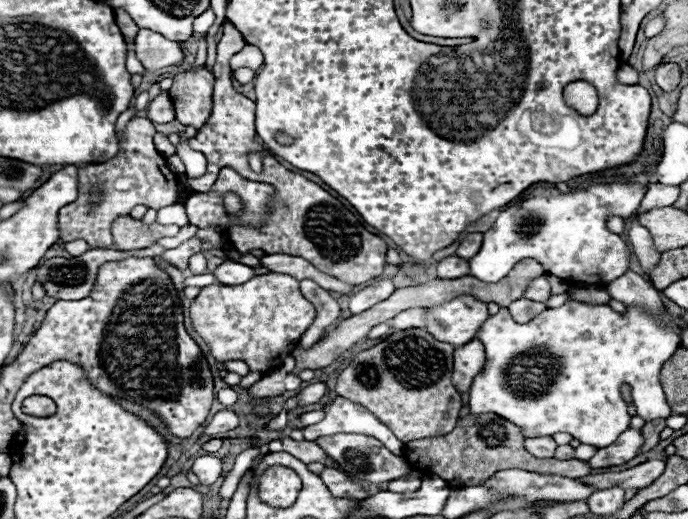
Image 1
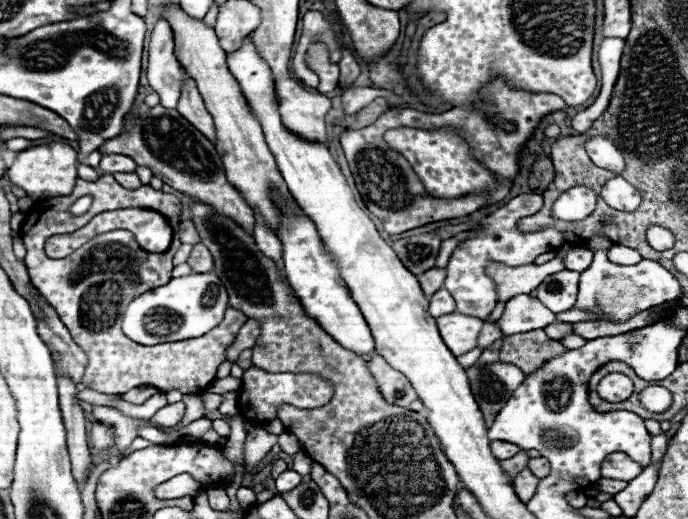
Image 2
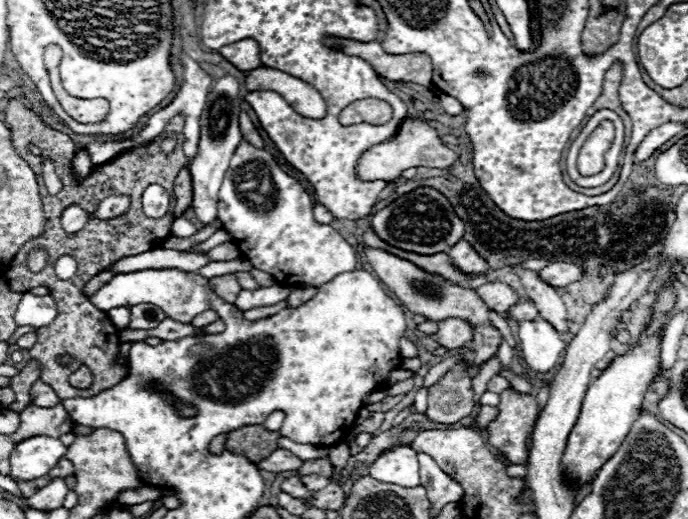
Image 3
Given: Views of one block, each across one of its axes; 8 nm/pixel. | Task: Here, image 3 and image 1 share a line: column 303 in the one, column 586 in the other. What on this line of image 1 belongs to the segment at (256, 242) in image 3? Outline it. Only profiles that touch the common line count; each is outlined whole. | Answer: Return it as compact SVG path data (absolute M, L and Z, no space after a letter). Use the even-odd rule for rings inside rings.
M612 182L612 184L590 184L588 188L572 190L572 192L560 192L558 188L546 188L540 186L532 190L526 198L522 198L518 204L510 206L508 210L500 212L494 226L484 232L484 242L480 252L470 258L470 276L492 284L500 282L516 262L524 258L532 258L544 266L548 274L554 274L558 278L564 278L568 282L582 282L582 284L598 284L604 286L612 282L614 278L622 276L630 266L630 248L622 240L622 236L608 230L606 222L610 216L630 218L636 214L648 186L640 182Z

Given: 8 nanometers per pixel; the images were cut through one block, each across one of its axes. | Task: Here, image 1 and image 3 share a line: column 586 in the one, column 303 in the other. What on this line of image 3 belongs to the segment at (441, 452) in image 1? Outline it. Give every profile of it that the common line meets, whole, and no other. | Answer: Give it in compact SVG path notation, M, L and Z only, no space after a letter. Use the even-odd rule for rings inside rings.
M316 458L316 460L306 460L300 468L298 468L298 472L300 472L300 476L306 476L306 474L320 474L320 476L332 476L332 470L334 470L334 466L330 464L330 460L328 458Z

